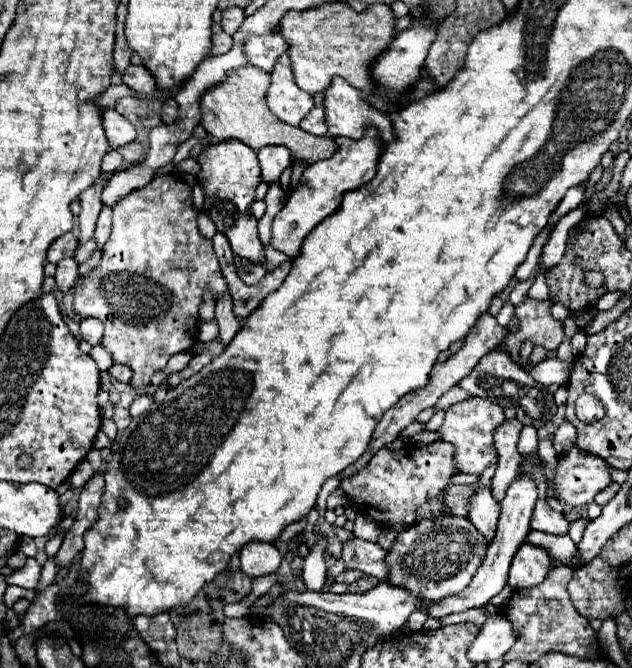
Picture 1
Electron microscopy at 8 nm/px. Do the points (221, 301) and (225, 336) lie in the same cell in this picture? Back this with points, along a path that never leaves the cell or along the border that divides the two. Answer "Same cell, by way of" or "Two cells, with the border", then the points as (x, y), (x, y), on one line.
Same cell, by way of (229, 318)

